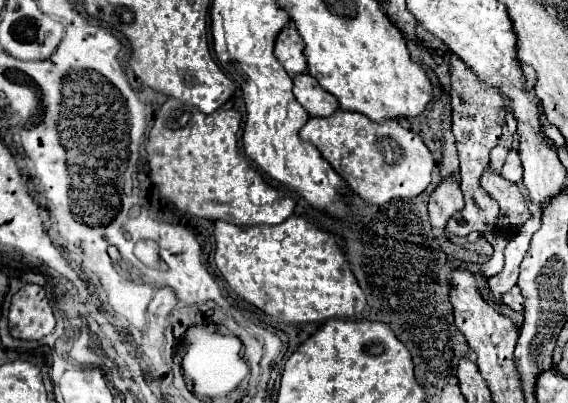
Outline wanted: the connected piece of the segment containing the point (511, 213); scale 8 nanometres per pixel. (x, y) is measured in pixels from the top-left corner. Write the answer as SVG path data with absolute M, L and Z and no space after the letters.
M490 166L482 172L480 186L490 194L490 198L494 198L494 202L500 208L496 230L500 230L500 232L516 230L520 224L524 224L530 218L528 202L522 196L518 184L514 184L510 180L504 180Z

